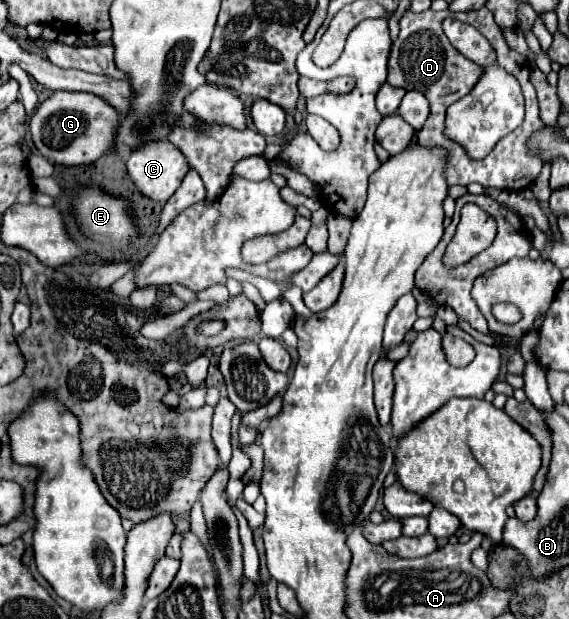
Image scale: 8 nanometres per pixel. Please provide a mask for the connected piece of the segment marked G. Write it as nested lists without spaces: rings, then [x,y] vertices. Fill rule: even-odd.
[[[54,92],[38,104],[30,118],[30,136],[38,152],[50,162],[78,166],[92,164],[104,152],[114,150],[118,112],[108,102],[90,92]]]

